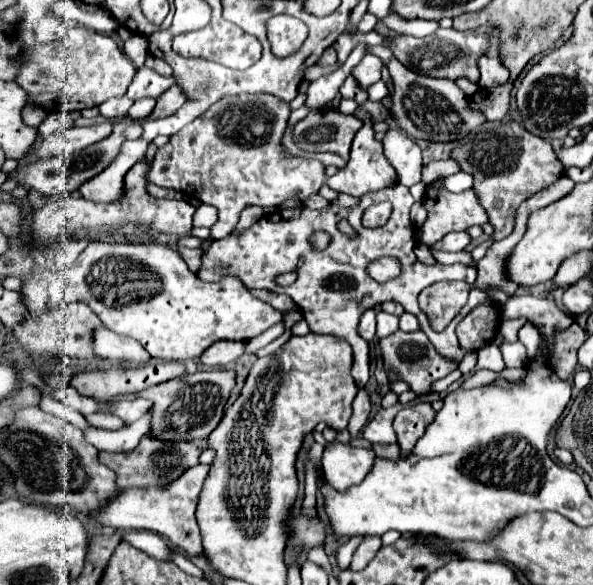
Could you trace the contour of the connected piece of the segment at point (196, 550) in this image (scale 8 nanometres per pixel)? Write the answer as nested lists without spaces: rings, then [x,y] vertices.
[[[197,464],[195,468],[189,468],[183,472],[183,476],[171,480],[167,488],[127,488],[119,490],[119,494],[111,496],[111,500],[99,508],[99,512],[93,512],[93,518],[111,528],[125,528],[125,530],[151,530],[161,536],[167,536],[173,546],[183,548],[187,554],[201,554],[201,536],[199,526],[195,520],[195,506],[197,496],[201,492],[203,480],[209,472],[209,466]]]

